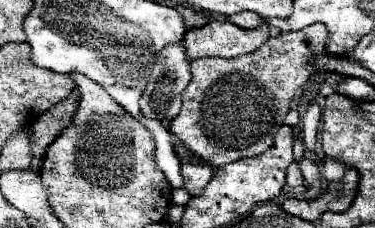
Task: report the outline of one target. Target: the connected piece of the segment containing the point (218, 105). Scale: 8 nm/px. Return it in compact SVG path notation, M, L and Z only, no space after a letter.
M314 23L300 31L270 37L260 49L240 57L194 59L192 81L184 91L182 111L172 119L170 133L174 133L186 149L214 167L256 157L272 145L274 133L290 111L294 95L306 87L310 57L322 53L326 41L326 27Z

